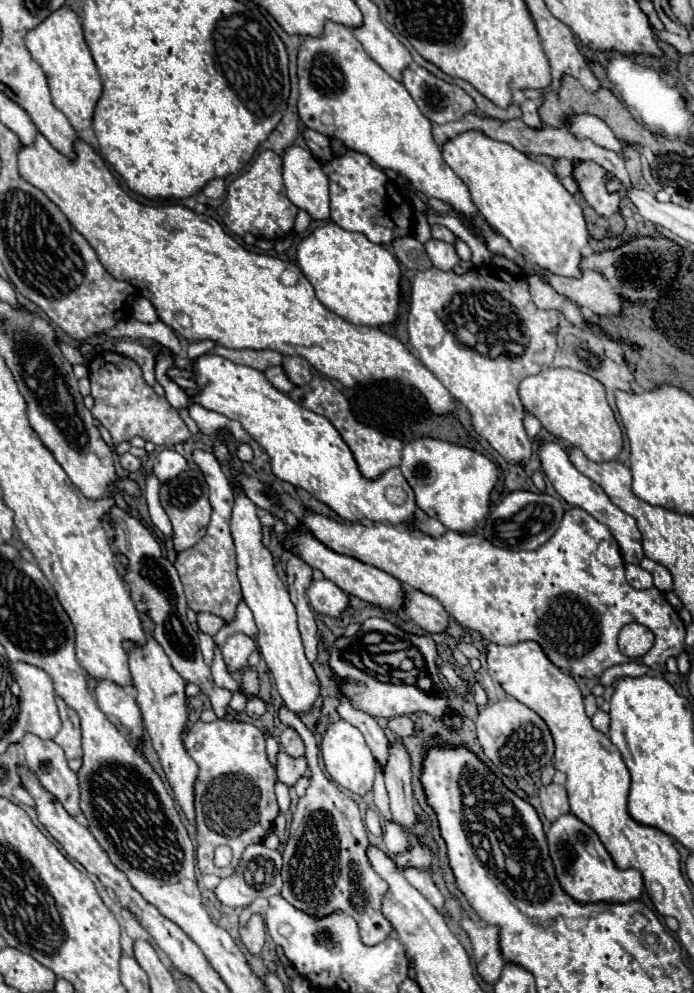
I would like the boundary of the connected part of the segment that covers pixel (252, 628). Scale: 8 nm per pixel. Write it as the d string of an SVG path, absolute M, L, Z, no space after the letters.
M240 600L238 608L236 608L234 620L232 620L230 624L226 624L226 626L214 636L214 642L216 642L218 646L222 646L228 636L238 634L238 632L242 632L242 634L246 634L246 636L256 636L256 622L254 622L254 616L252 616L252 612L250 612L250 608L246 606L244 600Z

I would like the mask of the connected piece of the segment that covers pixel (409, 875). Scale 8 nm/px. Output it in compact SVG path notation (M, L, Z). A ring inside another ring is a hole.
M408 868L408 870L404 870L404 876L406 876L406 880L408 880L428 902L434 904L434 908L436 908L438 912L444 910L444 896L442 896L440 890L436 888L436 884L432 882L432 878L430 878L428 872L418 872L418 870L414 870L414 868Z

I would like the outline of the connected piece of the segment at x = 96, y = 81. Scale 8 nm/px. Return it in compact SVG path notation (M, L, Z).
M60 8L52 12L40 26L28 32L26 46L48 78L54 106L64 112L76 132L90 128L96 102L102 96L102 82L92 54L84 42L78 16L70 8Z

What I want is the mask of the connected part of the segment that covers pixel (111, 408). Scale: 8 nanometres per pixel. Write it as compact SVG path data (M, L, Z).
M98 352L90 362L90 384L94 396L92 416L112 434L114 446L134 436L142 436L156 446L174 446L190 438L178 410L174 410L166 398L158 396L142 380L140 366L130 358L116 352Z

